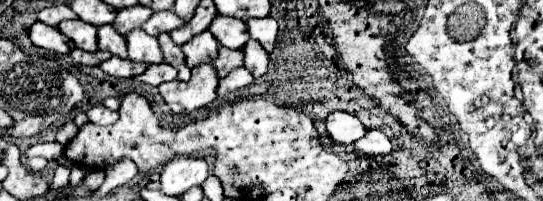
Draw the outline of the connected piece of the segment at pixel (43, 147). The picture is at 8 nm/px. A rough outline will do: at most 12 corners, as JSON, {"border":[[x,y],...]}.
{"border":[[58,142],[31,146],[26,158],[44,157],[54,160],[64,153]]}

